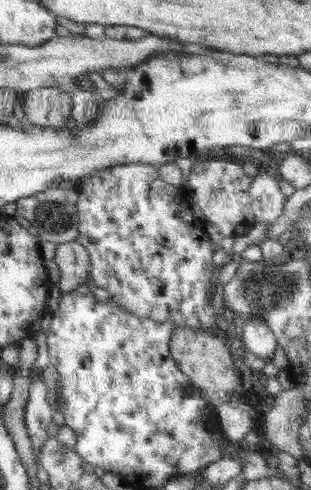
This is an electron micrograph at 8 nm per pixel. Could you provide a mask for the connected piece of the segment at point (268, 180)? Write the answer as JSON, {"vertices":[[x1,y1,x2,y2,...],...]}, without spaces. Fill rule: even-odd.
{"vertices":[[258,173,253,178,249,196,255,223,273,224,285,212,287,197,282,193,278,180,267,173]]}

